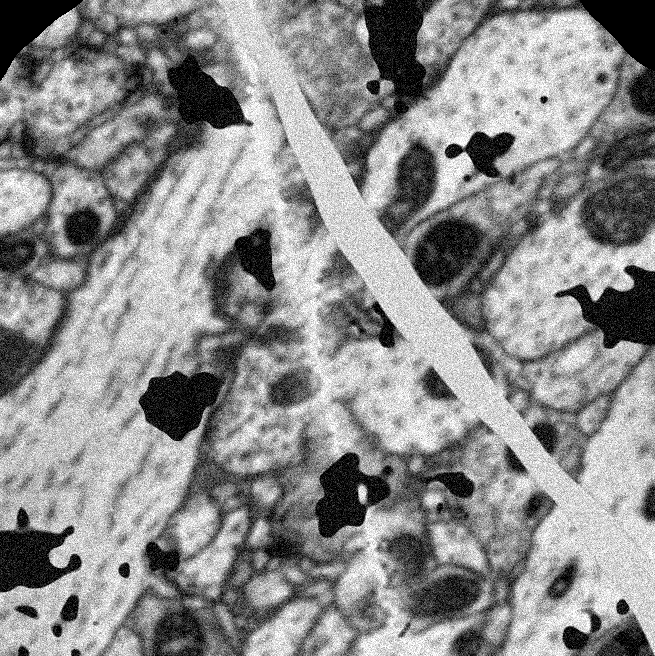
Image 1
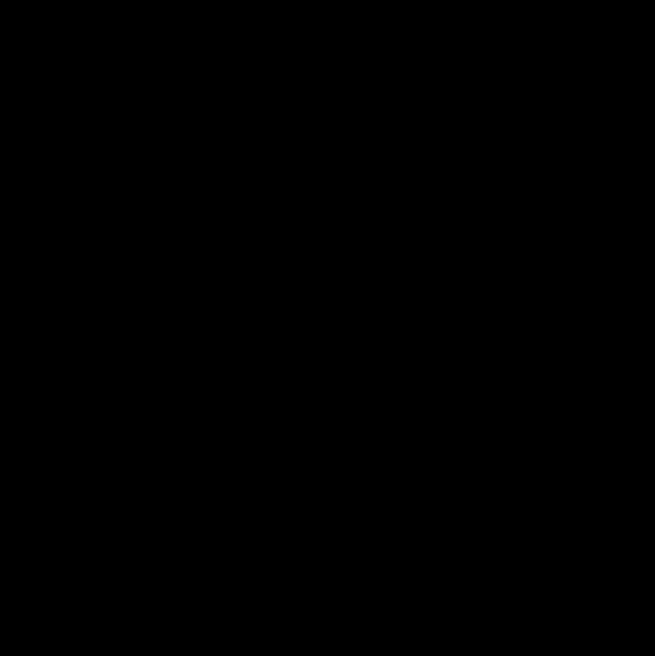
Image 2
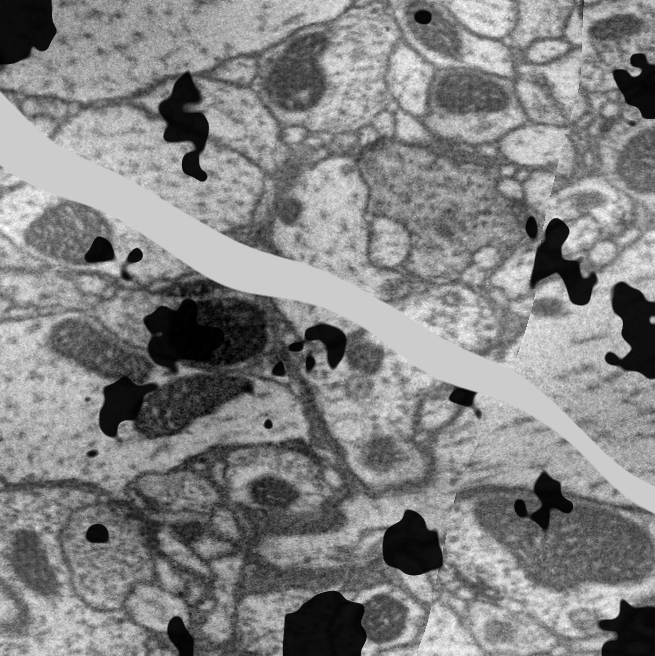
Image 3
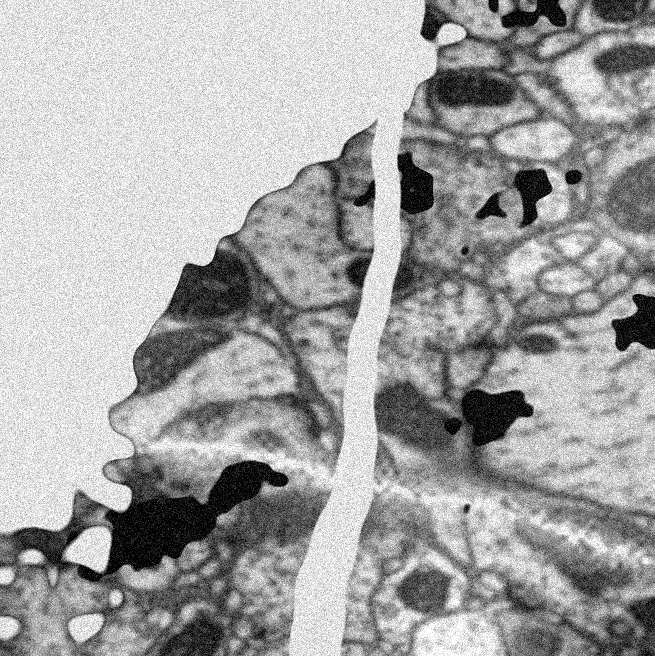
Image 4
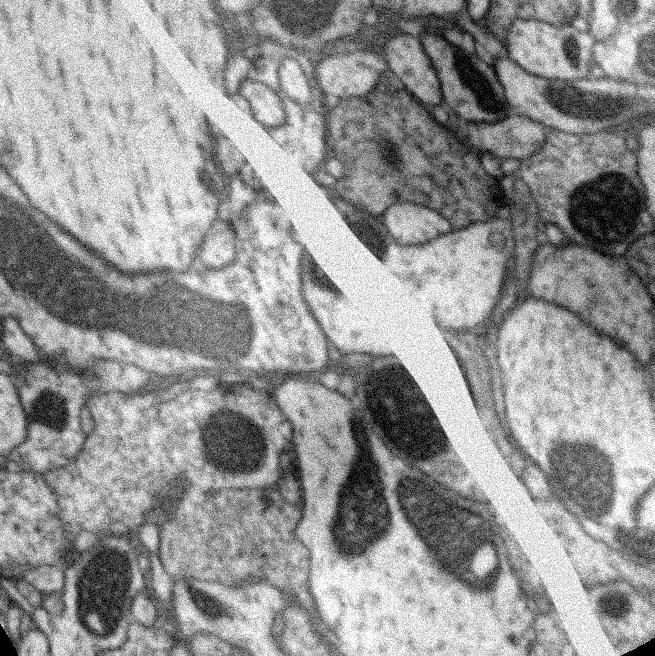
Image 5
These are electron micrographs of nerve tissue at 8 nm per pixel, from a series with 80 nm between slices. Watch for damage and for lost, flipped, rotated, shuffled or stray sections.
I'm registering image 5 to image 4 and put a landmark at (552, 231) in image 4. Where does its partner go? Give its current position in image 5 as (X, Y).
(319, 92)

